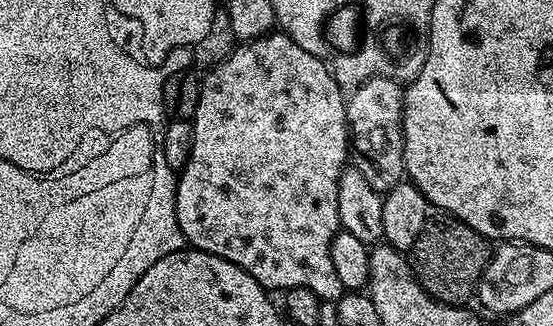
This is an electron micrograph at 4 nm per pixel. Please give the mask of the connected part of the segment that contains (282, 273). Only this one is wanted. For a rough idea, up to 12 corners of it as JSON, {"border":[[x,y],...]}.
{"border":[[288,35],[202,76],[175,216],[320,301],[347,99]]}

